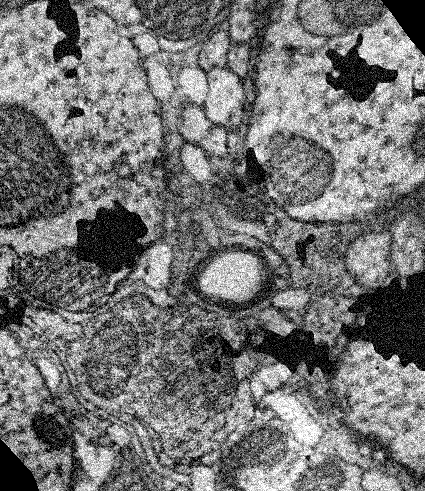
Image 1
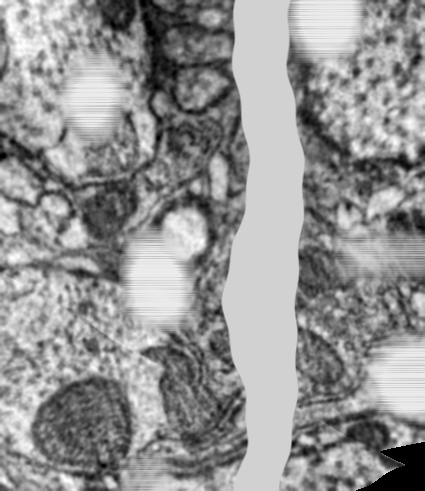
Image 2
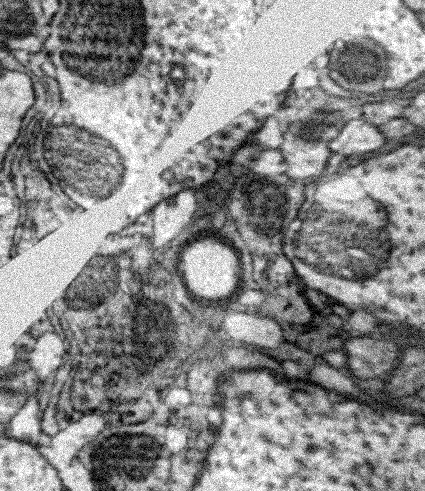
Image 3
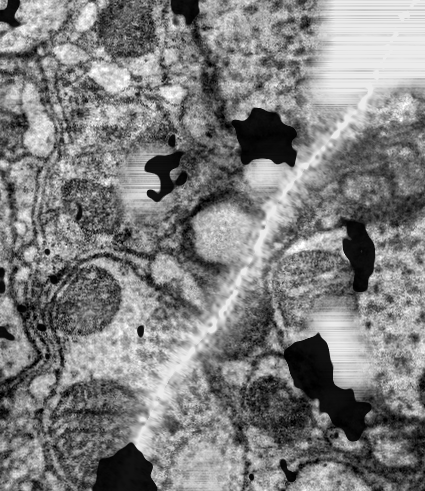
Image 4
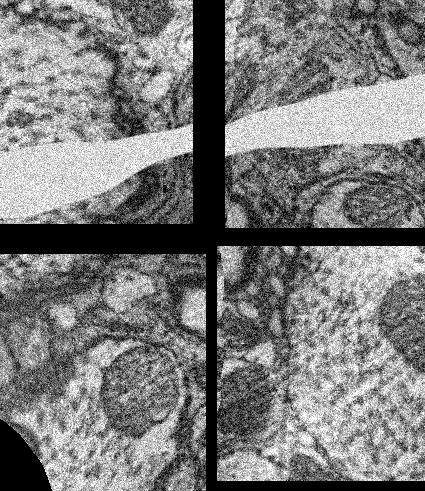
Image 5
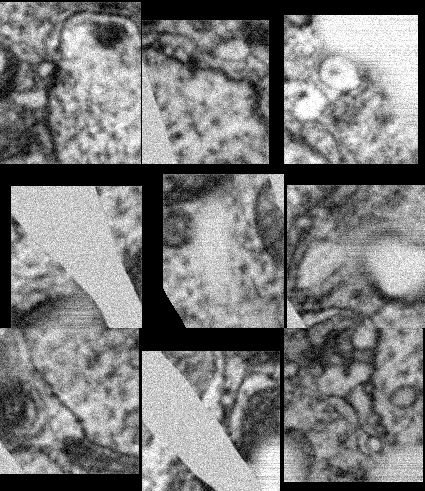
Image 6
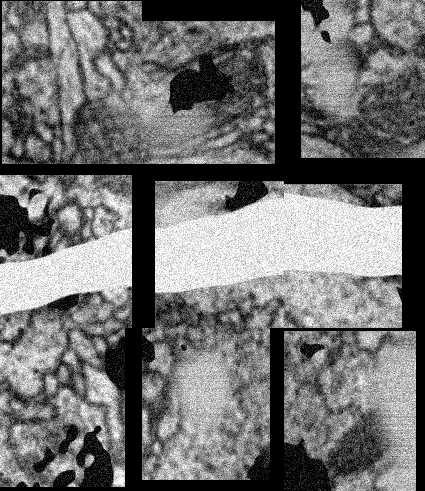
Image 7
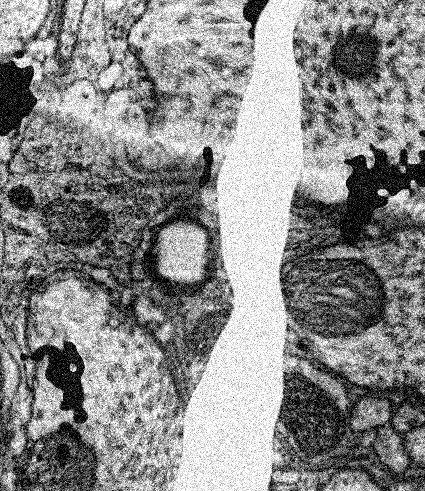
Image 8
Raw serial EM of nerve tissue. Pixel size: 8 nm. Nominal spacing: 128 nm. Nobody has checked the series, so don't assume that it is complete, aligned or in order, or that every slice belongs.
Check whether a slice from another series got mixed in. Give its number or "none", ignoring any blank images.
7

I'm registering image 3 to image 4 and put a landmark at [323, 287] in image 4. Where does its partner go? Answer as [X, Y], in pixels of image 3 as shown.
[352, 240]

